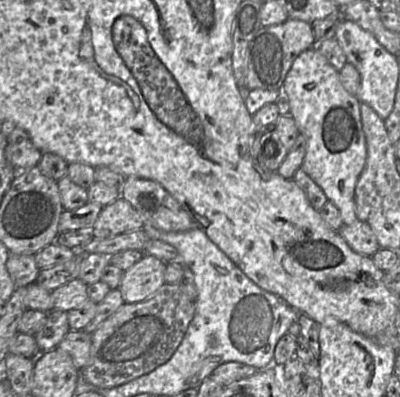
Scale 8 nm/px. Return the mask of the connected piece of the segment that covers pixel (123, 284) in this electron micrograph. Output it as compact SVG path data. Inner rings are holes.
M145 254L123 272L118 289L125 303L137 303L155 294L165 283L165 262Z

